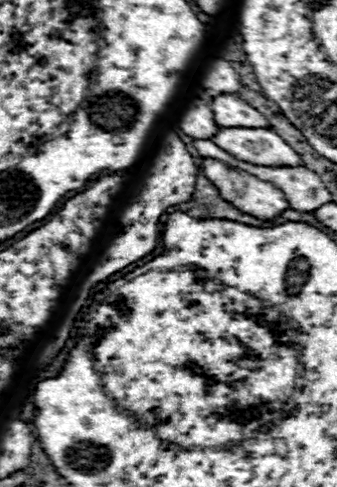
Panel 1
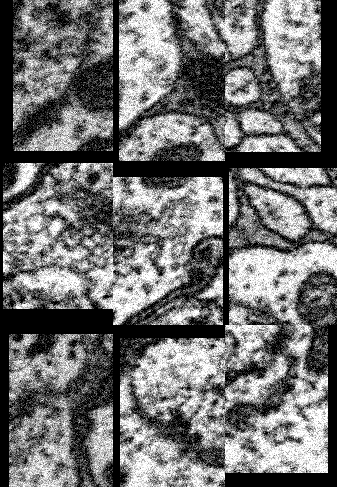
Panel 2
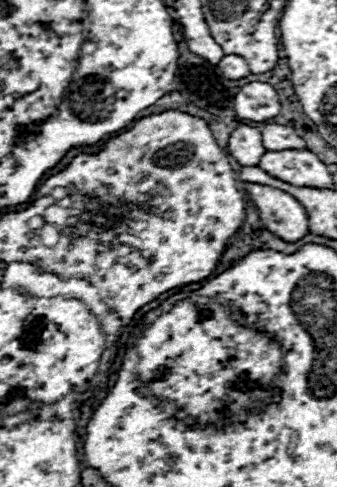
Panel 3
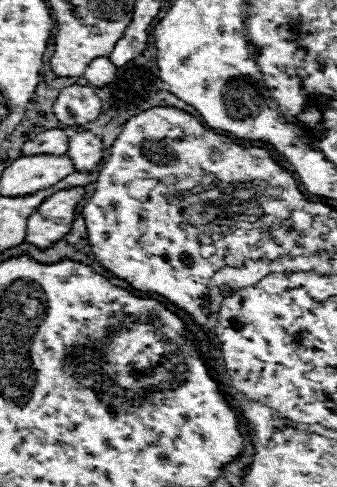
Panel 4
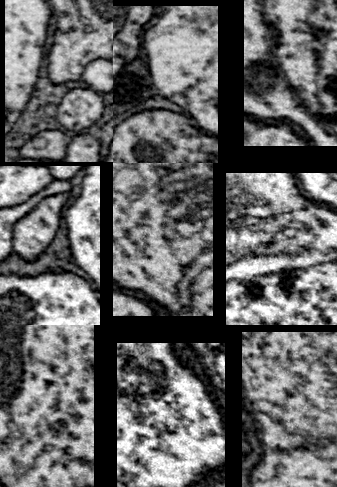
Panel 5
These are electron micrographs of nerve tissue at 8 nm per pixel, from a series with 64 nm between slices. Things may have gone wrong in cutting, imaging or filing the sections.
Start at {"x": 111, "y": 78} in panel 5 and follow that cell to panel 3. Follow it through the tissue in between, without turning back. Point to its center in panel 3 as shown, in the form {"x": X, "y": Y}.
{"x": 235, "y": 68}

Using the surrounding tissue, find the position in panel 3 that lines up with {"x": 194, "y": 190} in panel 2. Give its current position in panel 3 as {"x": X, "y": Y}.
{"x": 196, "y": 175}

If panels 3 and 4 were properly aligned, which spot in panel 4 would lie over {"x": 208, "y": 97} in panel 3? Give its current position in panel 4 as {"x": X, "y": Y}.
{"x": 128, "y": 97}

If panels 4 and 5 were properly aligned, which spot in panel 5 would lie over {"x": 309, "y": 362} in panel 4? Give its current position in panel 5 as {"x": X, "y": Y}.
{"x": 326, "y": 369}

